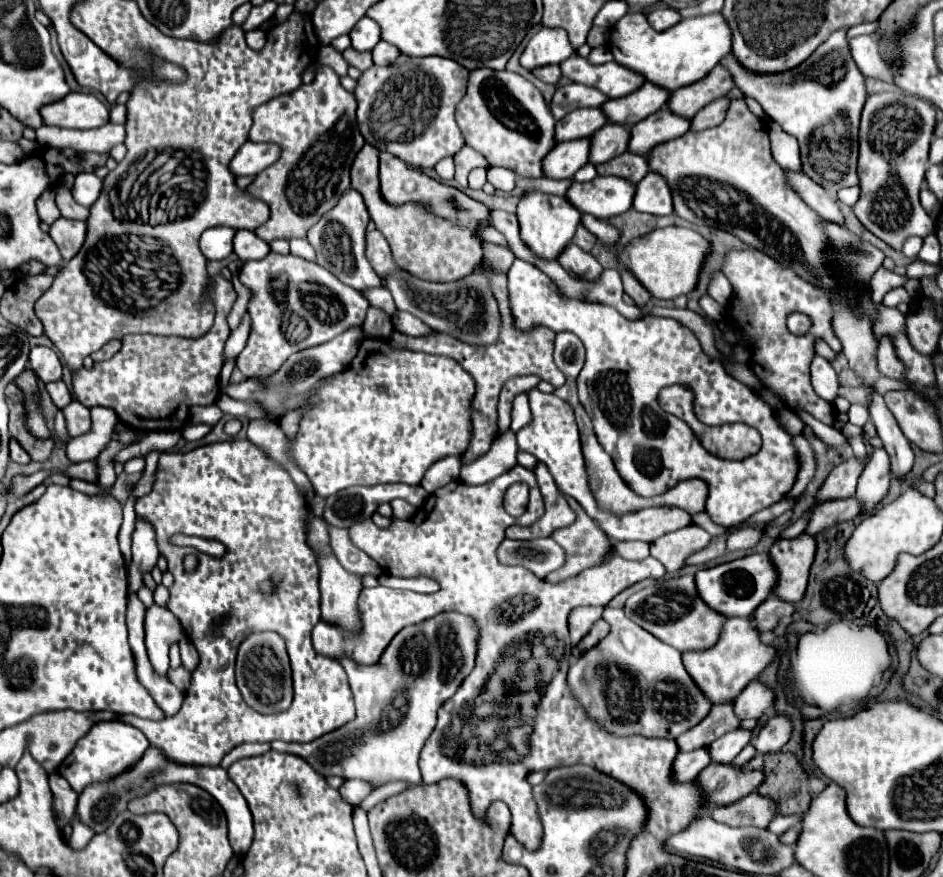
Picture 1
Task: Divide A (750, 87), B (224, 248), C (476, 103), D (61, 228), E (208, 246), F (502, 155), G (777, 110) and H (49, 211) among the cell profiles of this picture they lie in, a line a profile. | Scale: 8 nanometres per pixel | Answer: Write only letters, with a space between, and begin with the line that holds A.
A G
B E
C F
D
H

